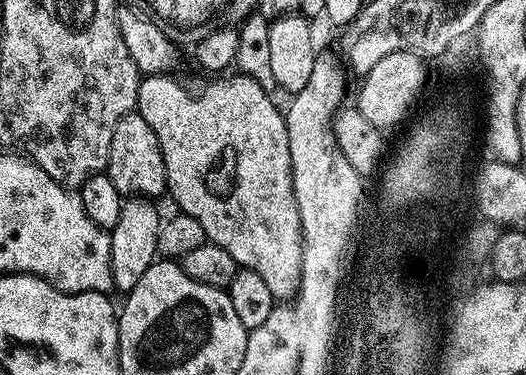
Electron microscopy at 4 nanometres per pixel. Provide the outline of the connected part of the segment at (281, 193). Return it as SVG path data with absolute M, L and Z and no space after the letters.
M145 76L140 79L137 87L135 110L136 113L143 116L143 120L147 120L147 124L151 124L151 128L159 136L159 144L165 161L167 190L170 195L173 193L173 198L177 201L176 209L180 213L199 220L206 239L214 242L219 248L231 252L233 259L244 269L254 270L256 274L263 276L263 281L267 284L267 288L271 288L274 299L291 298L290 300L293 300L298 297L301 289L304 245L300 210L297 207L297 196L293 191L293 160L291 158L291 148L289 147L289 129L285 126L285 114L282 111L277 111L277 106L272 102L271 99L273 98L269 92L265 91L254 79L244 76L236 77L231 79L230 82L221 82L218 86L211 87L209 94L203 95L202 98L192 98L187 91L181 90L174 77Z

